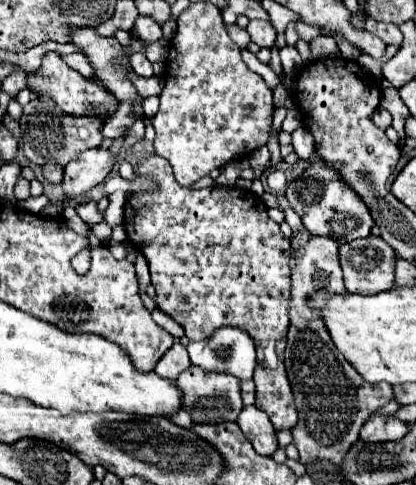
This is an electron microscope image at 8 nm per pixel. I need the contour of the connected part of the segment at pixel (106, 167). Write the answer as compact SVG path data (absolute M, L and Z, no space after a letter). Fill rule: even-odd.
M97 147L83 151L65 167L65 177L61 189L67 197L77 197L107 179L115 167L115 155L109 149Z

